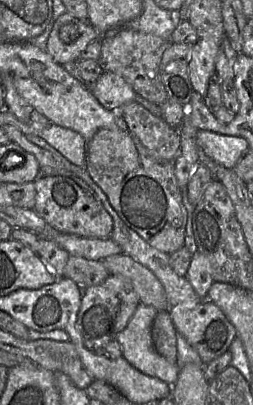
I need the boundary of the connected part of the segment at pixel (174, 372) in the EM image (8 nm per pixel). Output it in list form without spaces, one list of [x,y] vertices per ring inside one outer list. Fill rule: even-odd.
[[[140,303],[115,340],[121,346],[123,357],[135,369],[173,386],[178,378],[179,366],[161,356],[152,341],[152,325],[157,313],[154,307]]]

